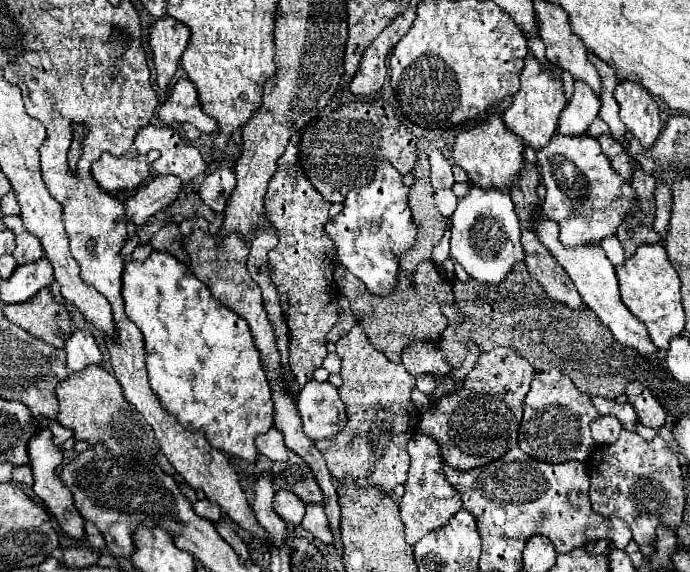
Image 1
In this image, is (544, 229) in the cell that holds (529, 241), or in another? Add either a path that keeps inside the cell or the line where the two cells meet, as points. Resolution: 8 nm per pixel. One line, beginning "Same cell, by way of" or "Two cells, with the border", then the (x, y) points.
Two cells, with the border (534, 230), (537, 239), (547, 248), (547, 251), (551, 252), (557, 263), (565, 269), (583, 301)

